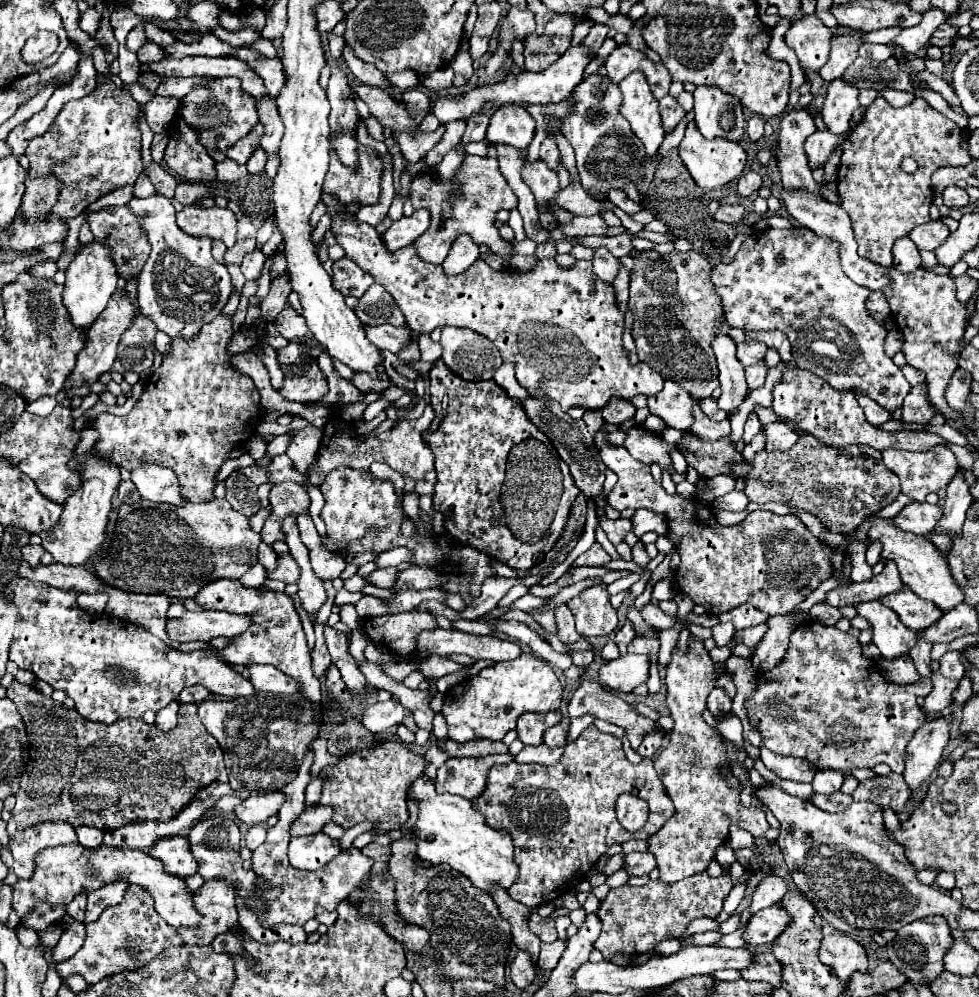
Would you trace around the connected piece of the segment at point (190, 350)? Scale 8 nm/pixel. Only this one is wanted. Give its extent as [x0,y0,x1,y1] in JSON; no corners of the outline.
[92,315,262,503]

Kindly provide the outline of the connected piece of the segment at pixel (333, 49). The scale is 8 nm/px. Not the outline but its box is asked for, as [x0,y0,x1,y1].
[328,33,344,63]

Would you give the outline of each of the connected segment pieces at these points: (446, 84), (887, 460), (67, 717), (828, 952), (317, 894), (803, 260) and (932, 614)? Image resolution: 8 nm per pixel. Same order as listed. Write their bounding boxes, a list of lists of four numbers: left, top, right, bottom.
[[418,67,454,91],[882,447,958,501],[6,681,228,831],[818,933,868,981],[252,749,374,927],[710,227,912,415],[880,589,942,631]]

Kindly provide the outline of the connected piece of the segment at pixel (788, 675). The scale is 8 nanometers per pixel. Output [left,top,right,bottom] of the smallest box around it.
[746,621,932,777]

